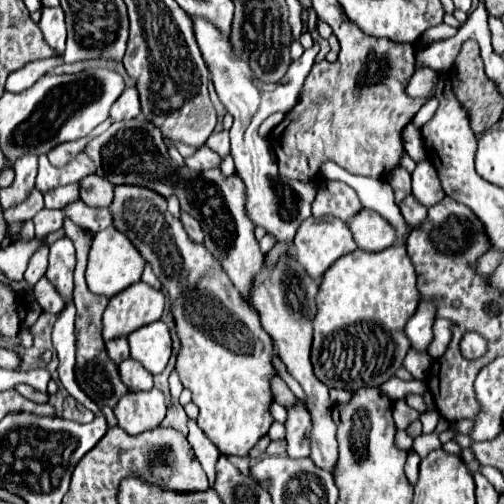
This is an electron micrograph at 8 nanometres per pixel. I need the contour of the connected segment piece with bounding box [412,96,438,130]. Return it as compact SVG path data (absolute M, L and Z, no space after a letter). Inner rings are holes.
M430 96L428 102L418 110L418 114L414 116L414 126L418 126L418 130L436 114L436 108L438 108L438 98L436 96Z

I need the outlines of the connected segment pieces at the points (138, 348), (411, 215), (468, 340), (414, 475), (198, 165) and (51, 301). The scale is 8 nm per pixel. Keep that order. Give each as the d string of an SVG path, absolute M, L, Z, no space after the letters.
M152 322L150 326L142 326L128 336L130 356L138 360L148 372L160 374L172 354L172 338L166 322Z
M408 194L402 204L400 204L400 212L406 218L408 224L412 224L414 228L420 226L420 222L426 218L426 206L422 206L412 194Z
M466 332L464 338L460 340L460 352L468 360L478 360L486 354L488 344L486 338L482 338L478 332Z
M410 450L410 458L406 460L406 476L412 482L412 486L418 482L418 464L420 464L418 454L414 450Z
M202 146L194 156L186 158L186 166L194 168L194 170L208 170L208 168L220 166L220 162L222 162L222 158L206 146Z
M44 276L36 286L34 286L34 292L36 292L36 302L42 306L44 312L62 312L66 302L64 298L58 294L56 286Z

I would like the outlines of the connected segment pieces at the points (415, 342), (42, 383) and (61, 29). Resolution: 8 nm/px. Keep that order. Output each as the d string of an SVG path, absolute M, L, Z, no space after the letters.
M420 300L420 306L406 324L406 336L410 338L412 346L420 352L426 350L432 338L432 324L434 324L434 302L424 302Z
M34 368L34 370L28 370L28 372L14 372L10 376L10 380L12 380L10 386L16 386L16 384L24 382L24 384L30 384L36 390L44 392L46 386L48 386L48 382L50 382L50 372L46 368Z
M60 6L56 8L44 8L42 10L42 20L38 22L46 42L58 50L60 54L64 52L64 42L66 42L66 24L64 24L64 12Z

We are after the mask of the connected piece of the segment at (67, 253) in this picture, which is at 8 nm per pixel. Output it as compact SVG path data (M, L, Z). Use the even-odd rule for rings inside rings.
M70 238L56 240L52 244L52 254L50 254L50 266L46 276L62 290L62 294L72 294L72 272L76 266L74 258L74 246Z

